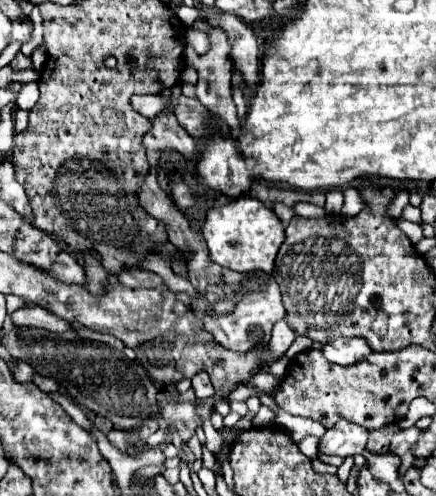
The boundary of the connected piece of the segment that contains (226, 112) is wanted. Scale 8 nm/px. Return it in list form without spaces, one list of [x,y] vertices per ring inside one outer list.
[[[212,30],[210,32],[210,42],[212,48],[204,55],[198,55],[187,45],[184,49],[184,56],[187,66],[192,66],[198,72],[198,84],[196,84],[196,96],[198,100],[220,120],[224,120],[228,124],[228,130],[232,134],[232,138],[238,138],[240,134],[240,122],[236,118],[236,106],[232,102],[232,90],[230,90],[230,76],[232,76],[232,66],[228,60],[228,52],[230,46],[226,42],[226,36],[222,30]]]

